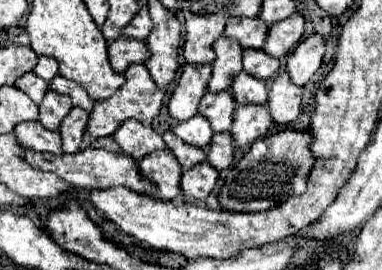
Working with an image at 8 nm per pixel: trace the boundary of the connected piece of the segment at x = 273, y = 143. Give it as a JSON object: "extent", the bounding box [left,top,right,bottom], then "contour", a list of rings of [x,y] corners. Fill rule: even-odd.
{"extent":[218,127,314,211],"contour":[[[290,127],[256,141],[240,159],[238,167],[228,173],[218,195],[222,207],[228,211],[266,211],[270,207],[276,207],[278,203],[284,203],[294,195],[294,191],[302,193],[306,189],[310,167],[314,165],[310,143],[310,129],[296,131]]]}

